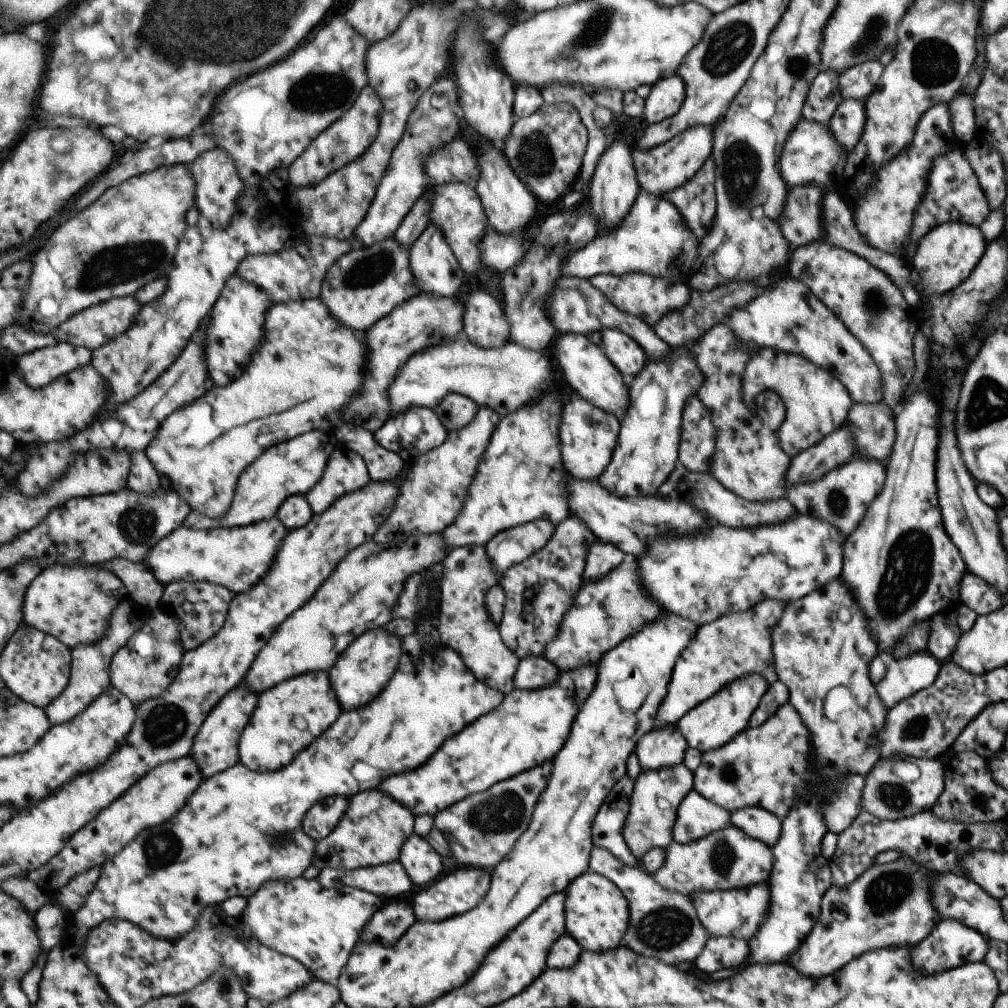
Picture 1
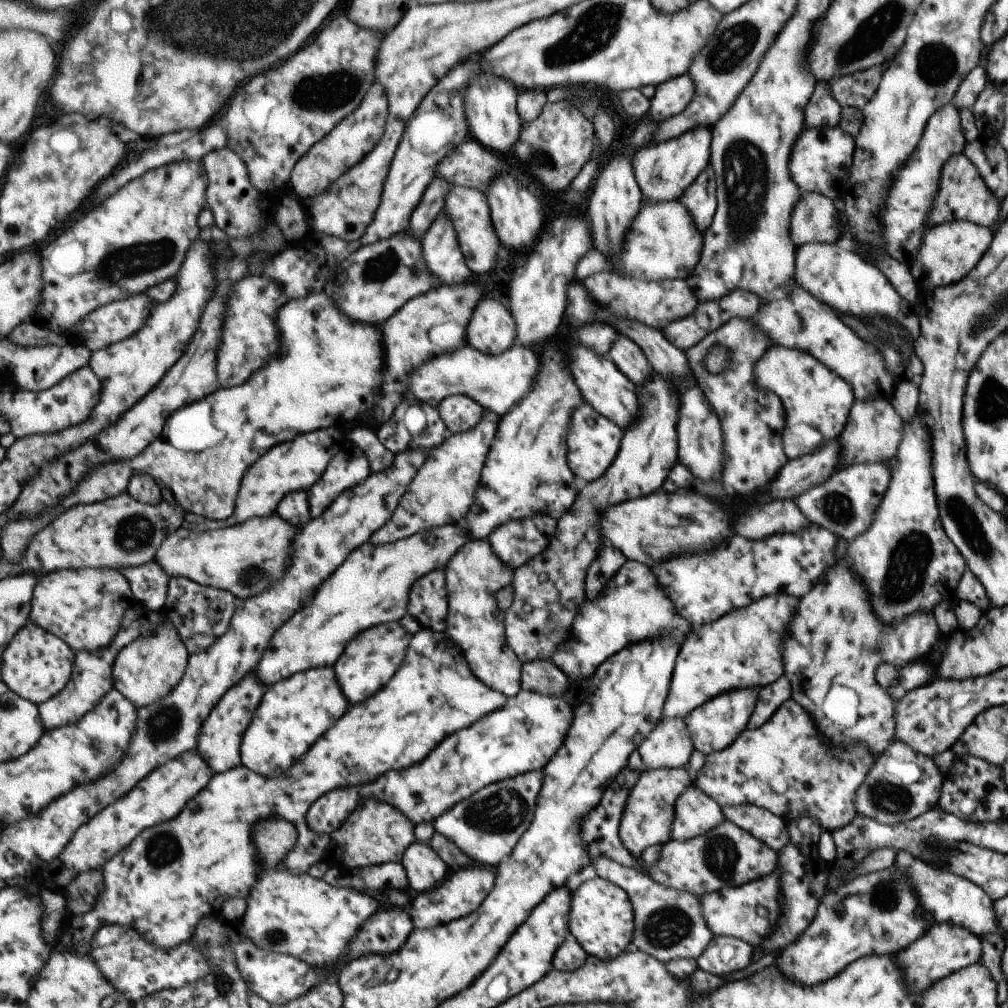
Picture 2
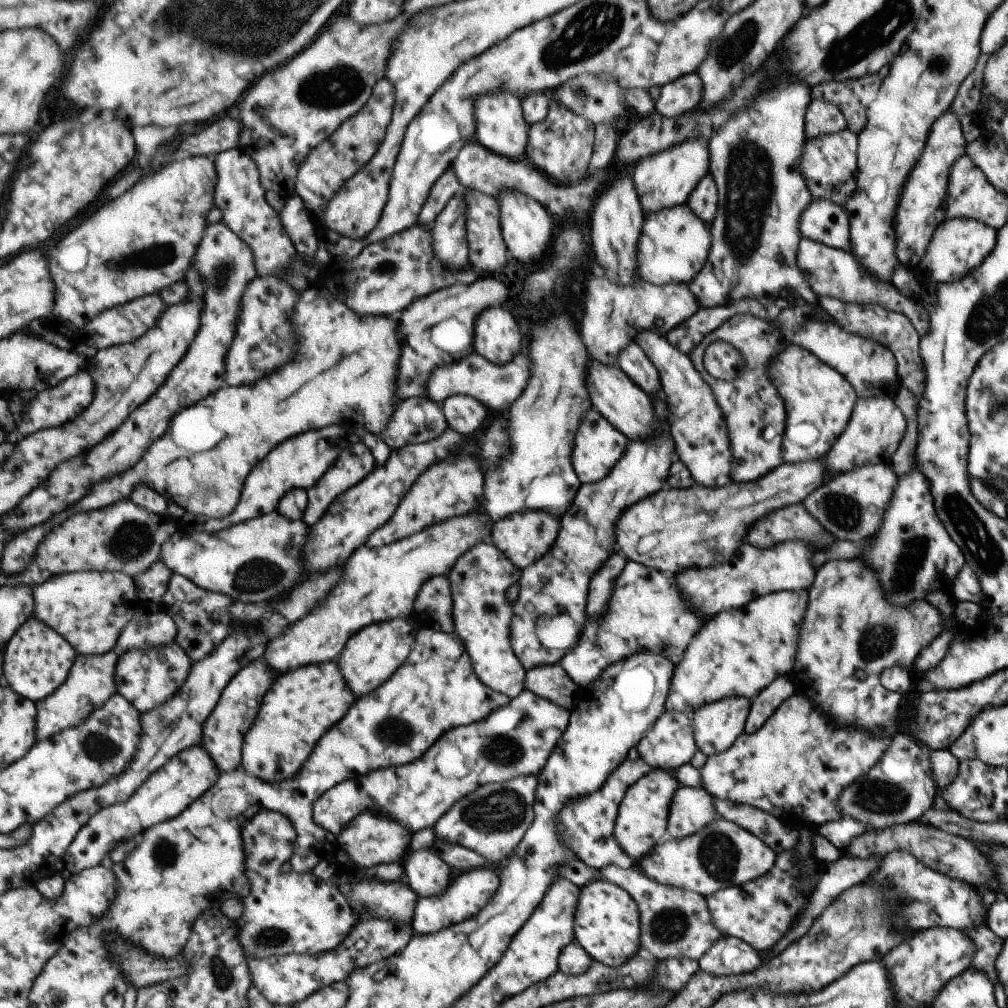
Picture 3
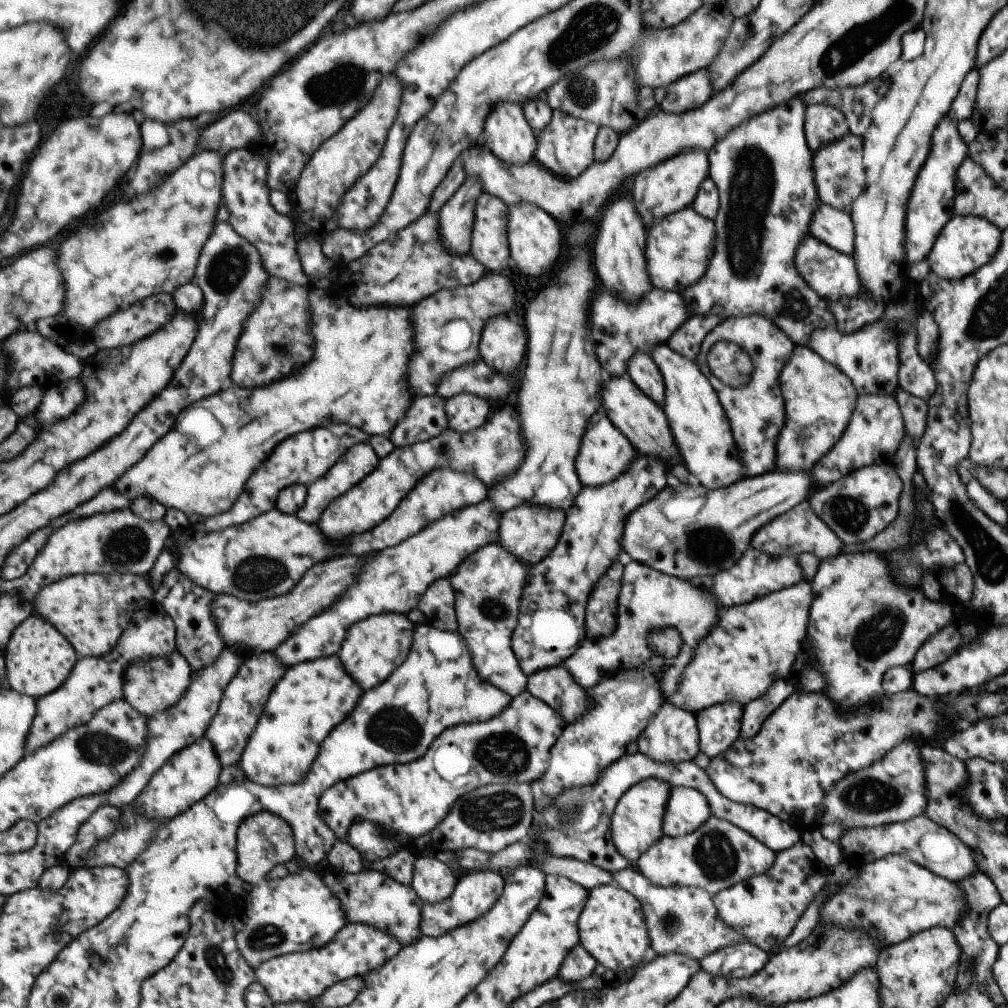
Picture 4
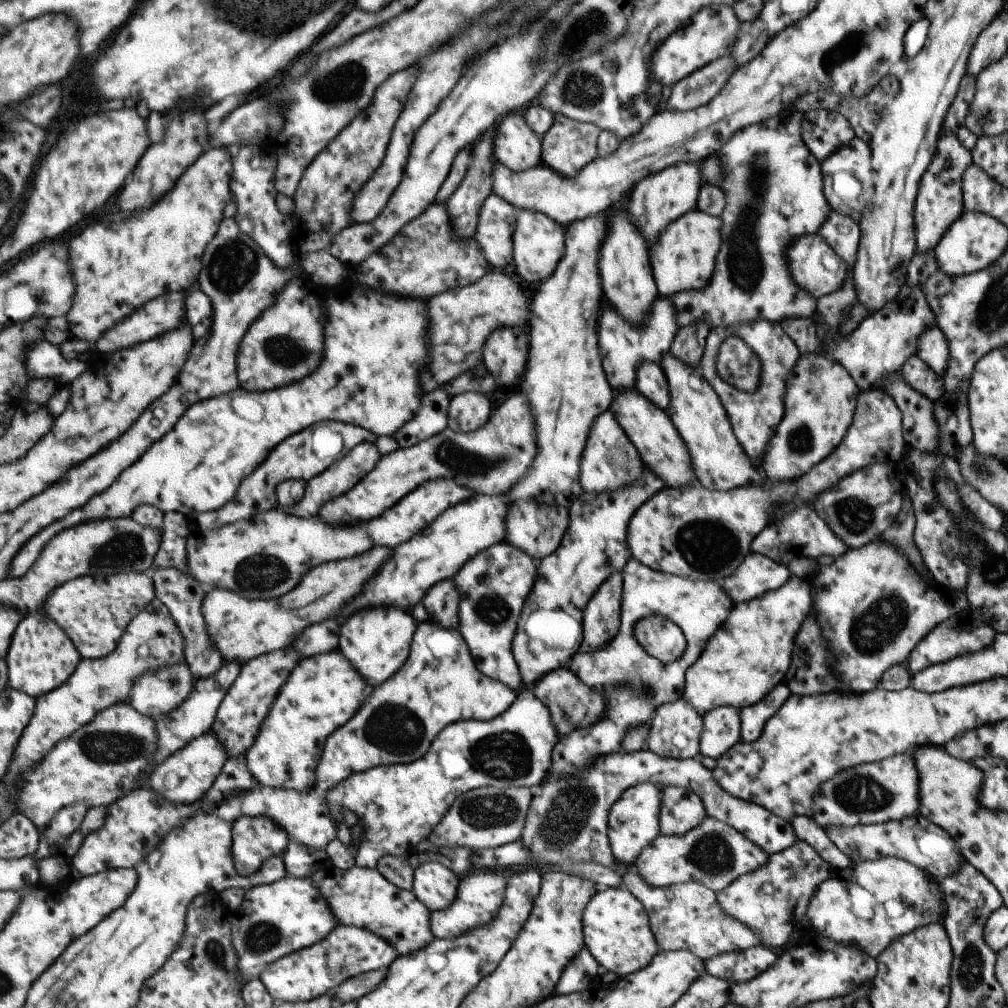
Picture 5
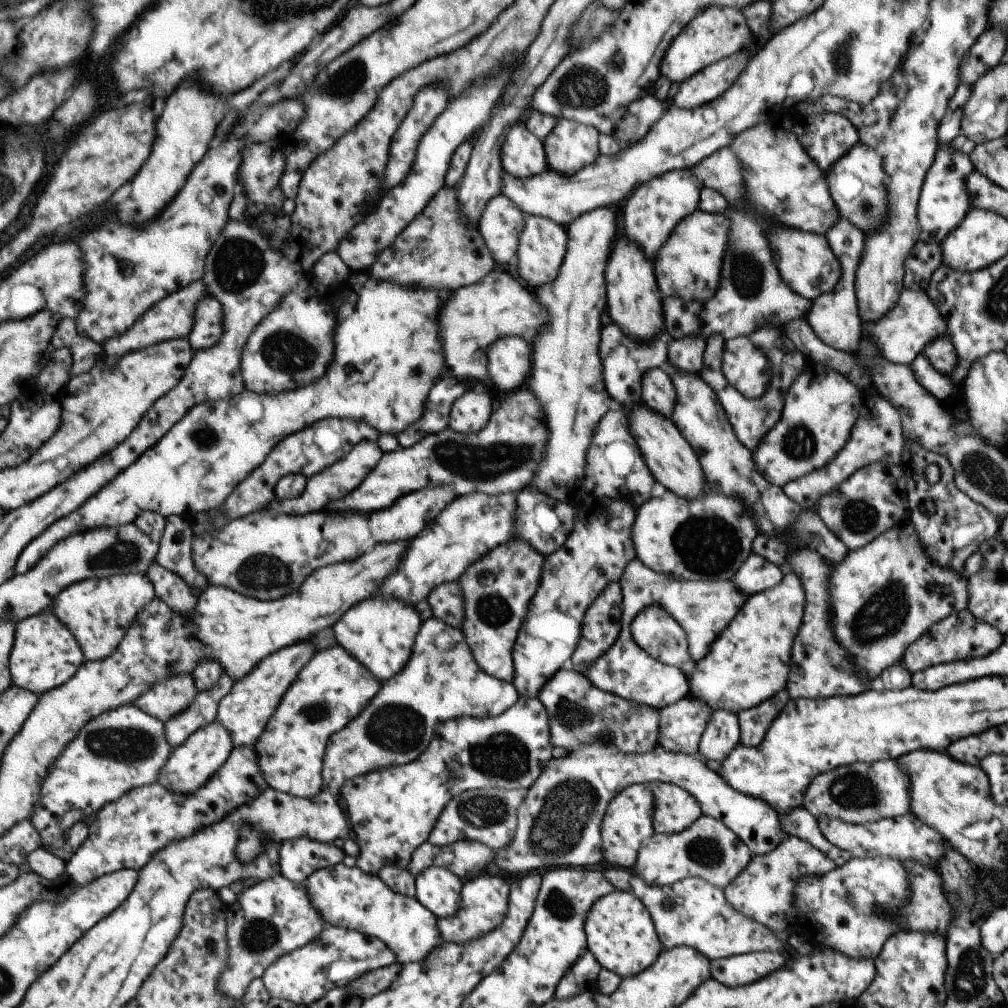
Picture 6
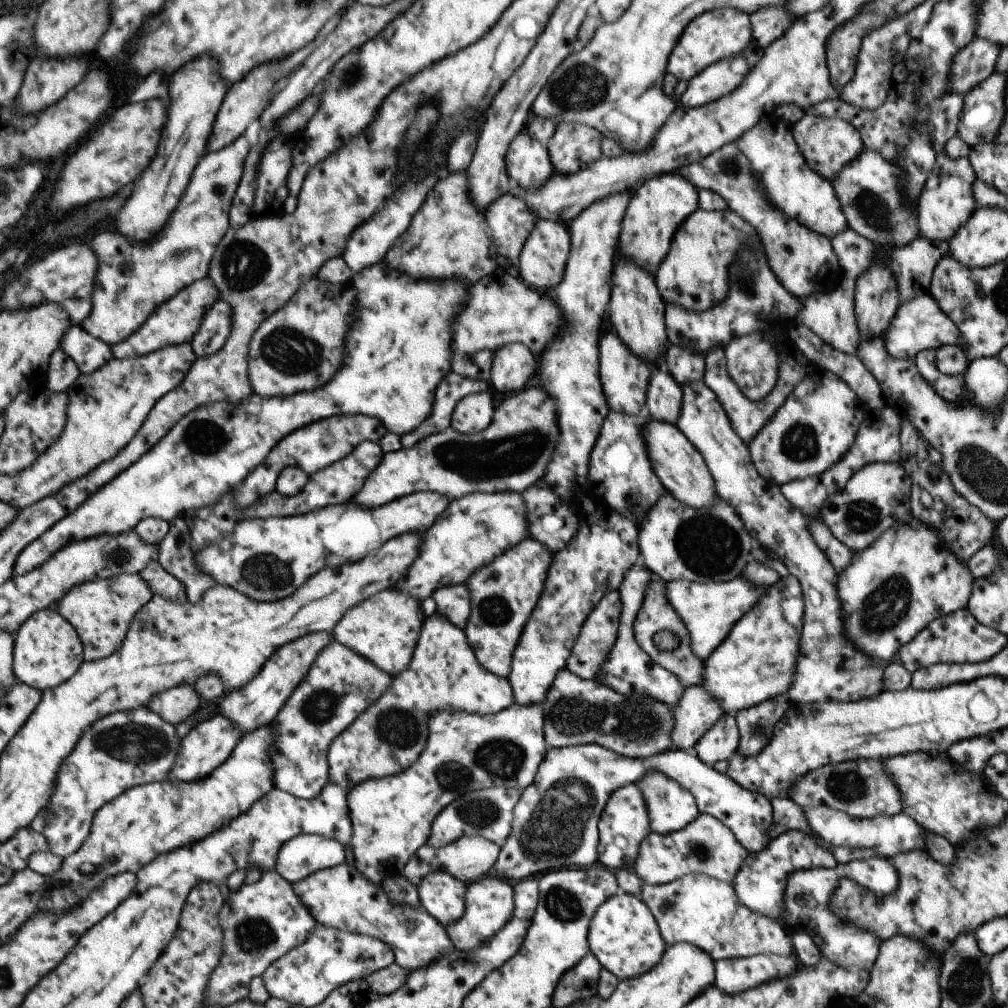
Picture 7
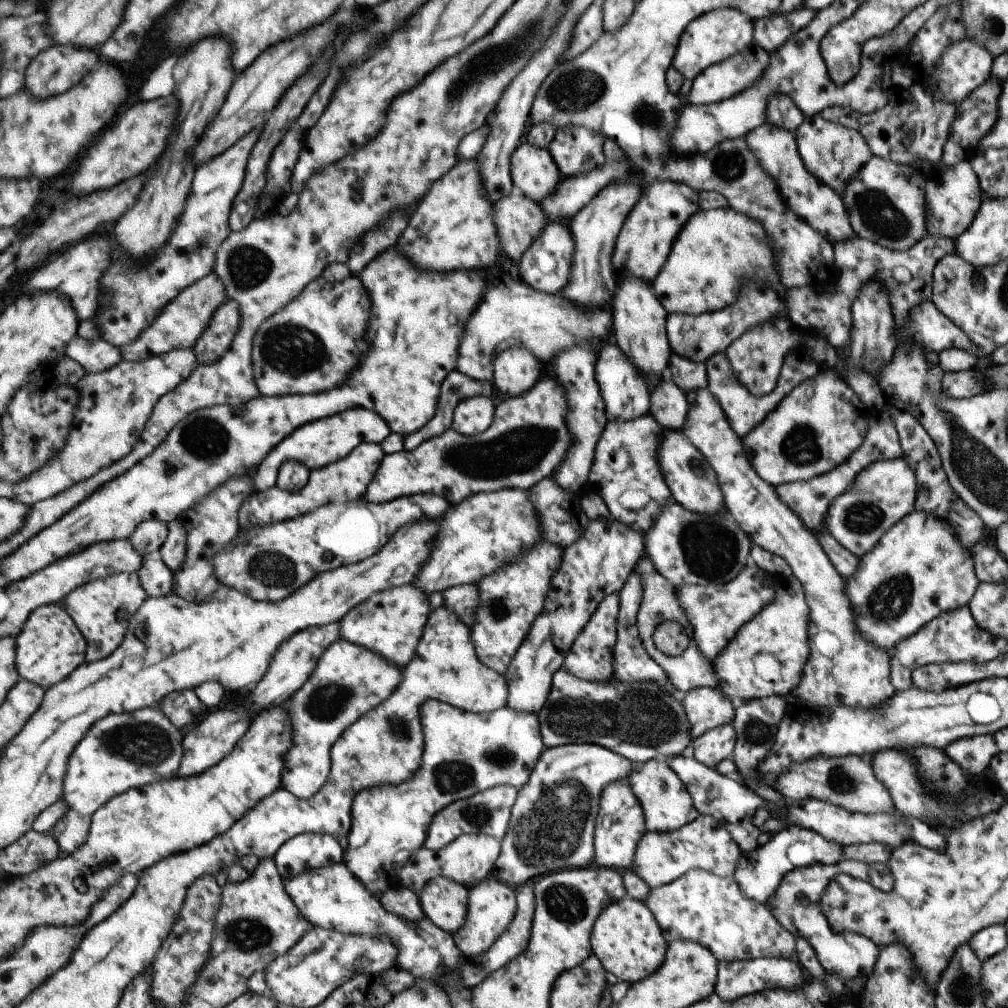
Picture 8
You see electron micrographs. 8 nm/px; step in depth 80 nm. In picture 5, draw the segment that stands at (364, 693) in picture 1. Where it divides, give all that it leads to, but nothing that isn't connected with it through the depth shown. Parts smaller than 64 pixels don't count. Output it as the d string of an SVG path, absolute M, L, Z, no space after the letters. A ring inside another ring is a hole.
M393 606L365 608L347 618L341 628L340 651L353 662L357 672L377 687L390 680L409 659L411 642L420 623L413 618L410 610L401 610Z

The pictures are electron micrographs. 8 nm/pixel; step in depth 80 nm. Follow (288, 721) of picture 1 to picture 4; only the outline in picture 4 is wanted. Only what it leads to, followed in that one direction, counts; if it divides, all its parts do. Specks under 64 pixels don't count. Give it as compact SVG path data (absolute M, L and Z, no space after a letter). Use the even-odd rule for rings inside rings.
M338 655L291 667L271 692L266 712L247 744L239 766L246 777L264 786L303 783L318 760L323 742L358 708L363 688L349 676Z

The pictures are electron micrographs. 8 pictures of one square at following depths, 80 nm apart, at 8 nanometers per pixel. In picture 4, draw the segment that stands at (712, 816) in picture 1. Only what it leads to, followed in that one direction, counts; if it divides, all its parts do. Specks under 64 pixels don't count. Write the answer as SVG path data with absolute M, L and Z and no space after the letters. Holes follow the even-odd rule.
M671 787L661 829L667 837L686 836L700 828L711 816L709 804L701 792L688 787Z

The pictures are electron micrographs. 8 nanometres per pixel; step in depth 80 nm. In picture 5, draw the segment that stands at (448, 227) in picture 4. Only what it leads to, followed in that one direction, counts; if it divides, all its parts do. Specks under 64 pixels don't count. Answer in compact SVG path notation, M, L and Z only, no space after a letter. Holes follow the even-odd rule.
M493 127L486 132L485 136L476 143L471 149L472 163L469 166L467 176L459 189L456 190L455 195L448 200L447 208L450 212L450 216L453 218L454 229L457 230L461 237L473 238L476 234L479 213L483 208L483 202L494 194L493 192L493 158L495 149L495 130Z

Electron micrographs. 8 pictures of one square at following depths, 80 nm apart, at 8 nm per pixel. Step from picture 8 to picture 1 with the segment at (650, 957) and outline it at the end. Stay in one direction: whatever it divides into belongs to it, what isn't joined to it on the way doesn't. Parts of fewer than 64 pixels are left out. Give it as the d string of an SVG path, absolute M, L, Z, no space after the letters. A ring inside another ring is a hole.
M589 870L573 880L565 892L567 893L567 933L574 938L583 950L607 952L607 950L621 946L629 916L627 902L613 881Z

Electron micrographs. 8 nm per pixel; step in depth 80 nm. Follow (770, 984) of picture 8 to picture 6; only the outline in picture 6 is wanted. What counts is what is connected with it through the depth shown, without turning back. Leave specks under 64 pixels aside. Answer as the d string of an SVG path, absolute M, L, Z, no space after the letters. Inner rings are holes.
M769 950L749 952L711 959L709 972L710 976L723 986L733 988L755 982L755 980L779 970L785 964L785 960L778 952Z

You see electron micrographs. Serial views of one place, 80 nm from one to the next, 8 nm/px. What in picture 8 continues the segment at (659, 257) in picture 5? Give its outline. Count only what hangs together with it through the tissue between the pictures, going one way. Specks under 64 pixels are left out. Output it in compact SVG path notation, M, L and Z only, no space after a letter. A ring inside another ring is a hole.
M727 206L697 211L676 236L667 260L651 282L659 304L668 313L700 315L719 311L738 296L739 280L754 277L767 286L780 287L772 244L756 220Z

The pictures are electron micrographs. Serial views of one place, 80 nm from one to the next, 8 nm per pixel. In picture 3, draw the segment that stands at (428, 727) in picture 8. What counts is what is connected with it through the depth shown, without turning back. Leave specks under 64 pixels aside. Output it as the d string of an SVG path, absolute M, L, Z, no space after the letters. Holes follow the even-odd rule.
M526 689L517 698L511 699L506 707L495 711L485 720L447 731L431 747L431 752L427 752L427 756L423 755L422 759L402 767L374 770L361 778L345 781L330 788L314 804L314 819L335 836L339 836L354 818L367 811L380 811L384 815L389 815L413 834L428 828L433 829L455 803L479 787L489 783L510 781L519 776L539 776L548 763L547 760L556 750L566 728L569 727L571 713L572 710Z

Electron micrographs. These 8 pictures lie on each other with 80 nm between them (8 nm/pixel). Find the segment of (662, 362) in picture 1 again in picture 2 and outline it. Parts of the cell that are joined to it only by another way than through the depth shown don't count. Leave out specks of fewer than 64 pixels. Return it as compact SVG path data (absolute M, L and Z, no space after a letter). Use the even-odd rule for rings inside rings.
M654 371L646 383L637 386L638 416L624 431L614 463L602 477L587 483L576 495L570 509L559 519L558 535L551 540L550 547L530 563L515 568L512 583L515 600L510 611L506 612L506 636L510 648L522 663L552 661L558 646L551 640L555 629L560 626L570 633L575 618L581 612L587 599L587 572L603 543L597 521L599 512L611 504L660 491L670 470L678 462L675 424L679 400L676 392L671 380L665 380Z

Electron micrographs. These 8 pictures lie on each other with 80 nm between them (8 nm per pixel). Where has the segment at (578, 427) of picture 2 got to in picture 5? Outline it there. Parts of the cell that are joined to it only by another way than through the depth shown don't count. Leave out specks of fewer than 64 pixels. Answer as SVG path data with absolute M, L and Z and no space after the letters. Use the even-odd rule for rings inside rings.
M610 411L603 412L595 420L594 428L591 428L589 440L587 440L583 458L581 458L581 484L584 491L590 494L600 494L623 488L641 476L643 466L641 454L634 448L634 444L631 444L615 420L614 414Z

